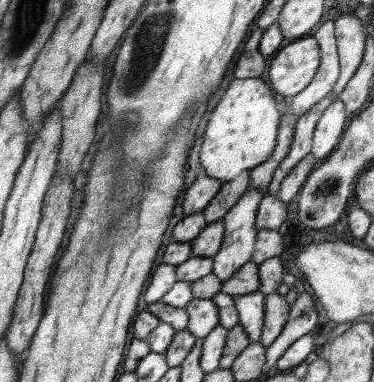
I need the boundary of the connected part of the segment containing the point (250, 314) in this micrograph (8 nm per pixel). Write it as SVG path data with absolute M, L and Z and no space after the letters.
M256 291L231 297L234 299L239 325L247 332L251 343L259 342L264 326L265 294Z

